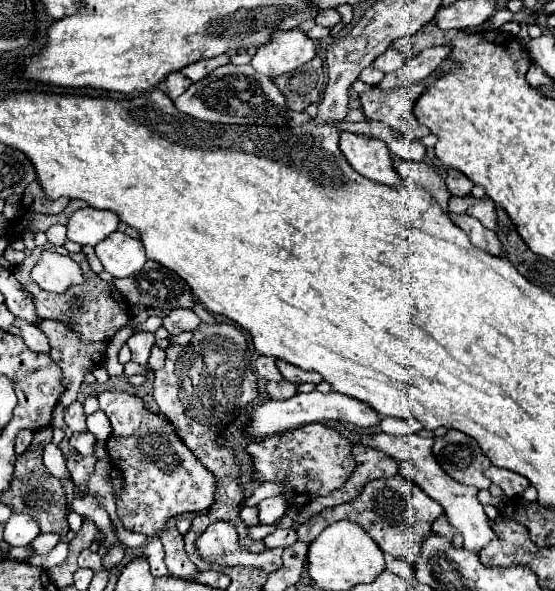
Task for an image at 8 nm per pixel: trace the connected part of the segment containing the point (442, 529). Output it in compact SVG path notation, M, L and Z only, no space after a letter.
M440 515L434 523L432 523L432 531L436 533L436 535L442 535L442 537L448 537L456 547L460 547L462 545L462 539L460 539L460 533L456 531L456 527L452 527L450 523L448 523L448 519L444 517L444 515Z

